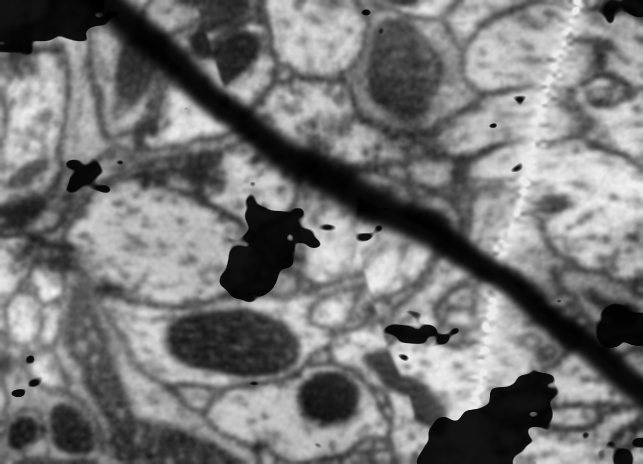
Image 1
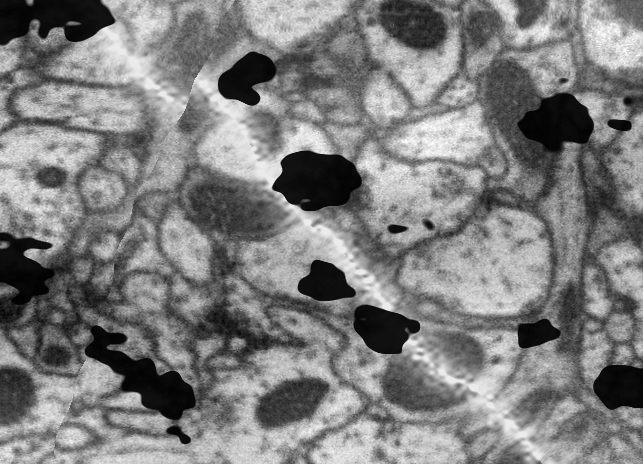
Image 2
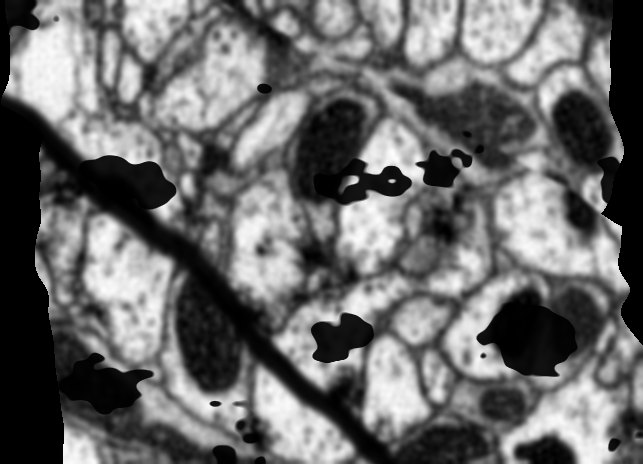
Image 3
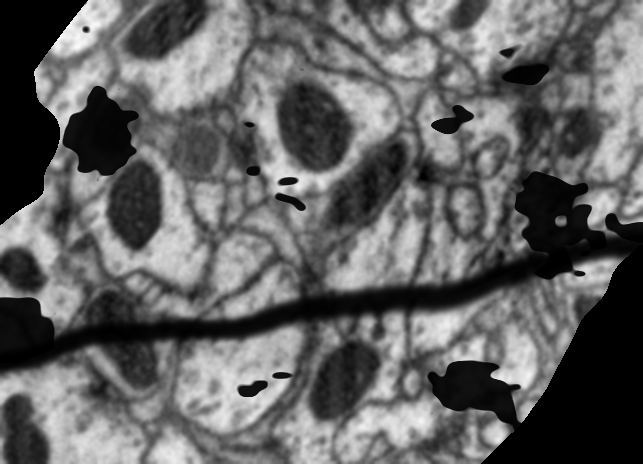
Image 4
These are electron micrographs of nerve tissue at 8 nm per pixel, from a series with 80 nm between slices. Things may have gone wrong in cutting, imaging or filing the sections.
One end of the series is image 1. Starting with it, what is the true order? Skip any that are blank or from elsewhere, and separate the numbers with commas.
1, 3, 2, 4

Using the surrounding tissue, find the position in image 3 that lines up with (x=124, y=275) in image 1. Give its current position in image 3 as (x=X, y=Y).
(x=276, y=428)

